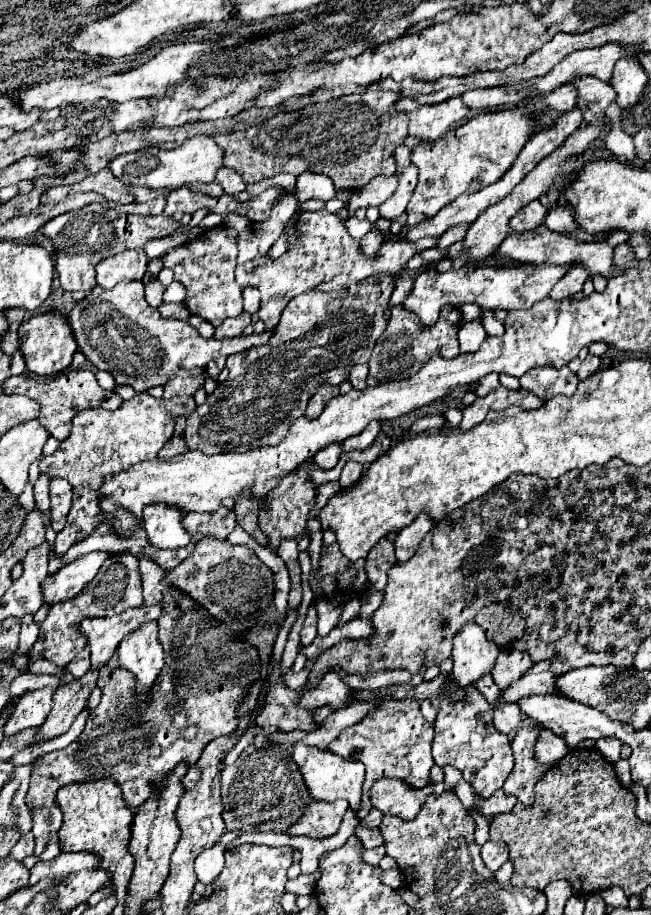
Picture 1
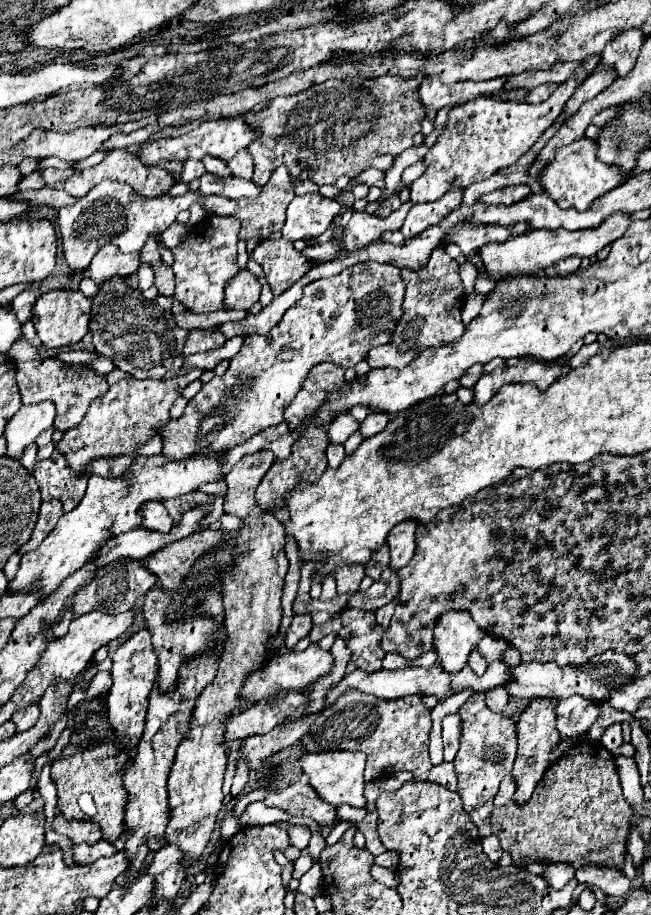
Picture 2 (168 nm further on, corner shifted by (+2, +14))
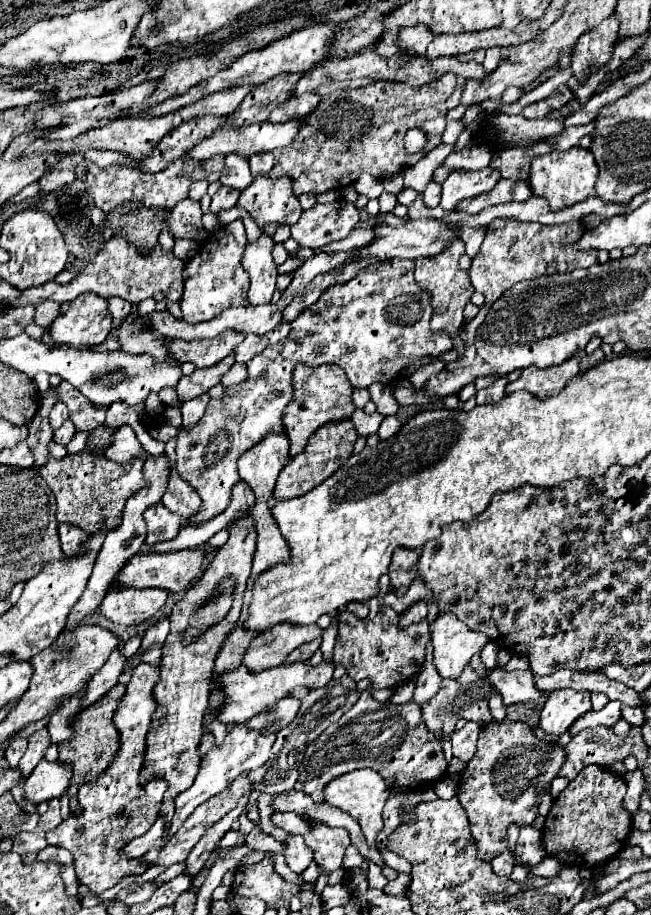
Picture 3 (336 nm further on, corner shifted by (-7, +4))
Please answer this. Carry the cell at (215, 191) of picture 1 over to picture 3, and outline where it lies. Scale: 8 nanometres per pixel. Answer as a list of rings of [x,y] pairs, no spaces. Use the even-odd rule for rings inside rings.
[[[227,154],[227,160],[225,160],[225,170],[221,172],[221,184],[229,186],[229,188],[235,188],[235,190],[243,190],[251,184],[253,176],[249,172],[249,160],[247,156],[241,156],[241,154]]]

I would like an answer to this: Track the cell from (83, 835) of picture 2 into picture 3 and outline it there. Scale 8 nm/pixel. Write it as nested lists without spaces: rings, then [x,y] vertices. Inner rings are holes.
[[[139,664],[133,670],[133,678],[127,684],[127,692],[121,698],[113,716],[113,724],[119,730],[119,754],[95,782],[89,782],[87,786],[79,788],[79,812],[71,812],[69,818],[61,822],[61,826],[47,834],[47,842],[51,846],[65,848],[73,854],[79,884],[87,886],[95,894],[113,888],[123,878],[139,876],[149,868],[141,858],[121,856],[121,850],[133,838],[143,836],[151,828],[151,824],[155,824],[168,788],[168,783],[161,780],[159,775],[150,777],[147,782],[141,782],[139,778],[139,772],[145,764],[149,722],[155,712],[153,686],[157,682],[157,676],[159,668],[153,668],[151,664]]]

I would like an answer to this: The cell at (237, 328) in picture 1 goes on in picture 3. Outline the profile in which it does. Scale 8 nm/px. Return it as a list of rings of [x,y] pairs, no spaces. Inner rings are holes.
[[[261,234],[255,242],[249,242],[245,246],[243,268],[251,276],[251,288],[247,292],[247,300],[253,306],[271,302],[277,280],[277,266],[271,256],[273,246],[275,246],[273,238],[265,234]]]

